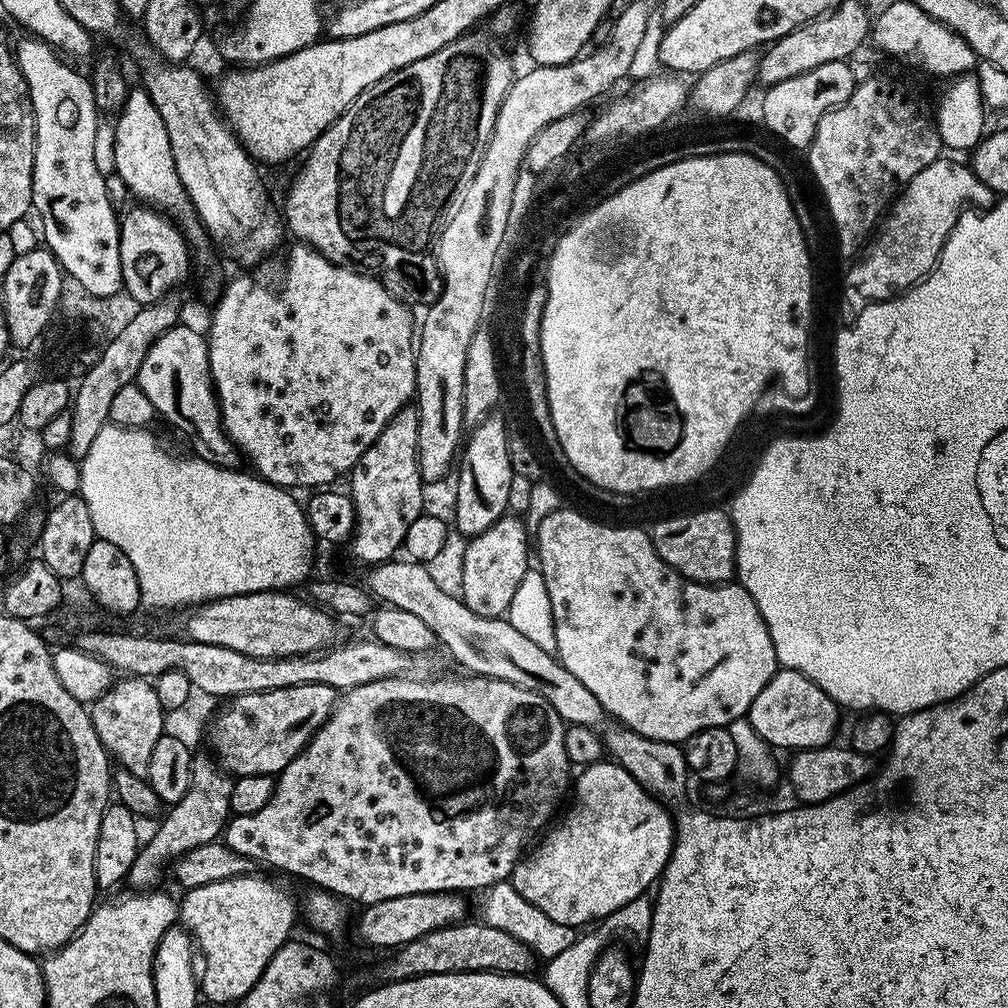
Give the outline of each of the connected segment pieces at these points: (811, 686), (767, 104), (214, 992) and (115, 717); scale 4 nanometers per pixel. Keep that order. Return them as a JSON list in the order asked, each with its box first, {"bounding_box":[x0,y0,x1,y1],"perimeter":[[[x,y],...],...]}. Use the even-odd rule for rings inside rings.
[{"bounding_box":[746,668,841,749],"perimeter":[[[780,668],[776,677],[766,686],[762,686],[762,694],[754,698],[746,719],[754,730],[773,749],[792,748],[827,748],[836,736],[836,727],[840,724],[841,709],[810,678],[798,670]]]},{"bounding_box":[760,60,858,150],"perimeter":[[[848,60],[826,62],[822,66],[814,66],[814,70],[806,70],[806,74],[798,74],[794,78],[786,78],[786,82],[767,85],[764,101],[760,104],[760,112],[764,115],[764,124],[780,140],[785,140],[792,148],[807,150],[812,144],[814,134],[818,130],[818,122],[822,114],[845,104],[858,83],[853,65]]]},{"bounding_box":[179,875,298,1005],"perimeter":[[[256,875],[235,876],[222,882],[210,882],[206,886],[187,889],[183,893],[184,901],[179,901],[179,923],[191,932],[199,955],[200,952],[204,955],[202,996],[205,1001],[213,1000],[216,1004],[232,1005],[239,1002],[262,978],[270,958],[274,958],[276,951],[283,944],[287,944],[293,935],[292,927],[296,924],[296,916],[298,920],[298,900],[282,885]]]},{"bounding_box":[90,675,165,777],"perimeter":[[[129,675],[117,679],[90,708],[92,725],[105,752],[120,759],[119,767],[142,777],[147,777],[150,754],[154,754],[158,738],[164,735],[165,713],[158,700],[155,683],[148,678]]]}]

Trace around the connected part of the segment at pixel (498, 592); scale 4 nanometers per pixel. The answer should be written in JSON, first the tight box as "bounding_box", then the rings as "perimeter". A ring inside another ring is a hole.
{"bounding_box":[459,514,530,617],"perimeter":[[[506,514],[501,520],[494,522],[490,530],[482,530],[482,534],[471,537],[465,544],[468,545],[464,548],[464,561],[460,564],[459,595],[466,607],[474,610],[474,614],[503,617],[513,601],[522,576],[530,568],[530,532],[525,521]]]}

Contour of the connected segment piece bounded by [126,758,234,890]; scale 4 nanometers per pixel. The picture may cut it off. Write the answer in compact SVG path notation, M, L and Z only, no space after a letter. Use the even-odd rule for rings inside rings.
M193 759L190 790L186 790L184 797L167 809L168 813L163 813L165 816L160 829L149 840L147 837L143 841L140 853L134 858L134 866L130 866L128 871L127 887L132 890L159 889L164 872L166 876L166 869L177 858L198 846L213 843L223 833L230 819L228 803L233 783L233 777L219 767L215 759Z

